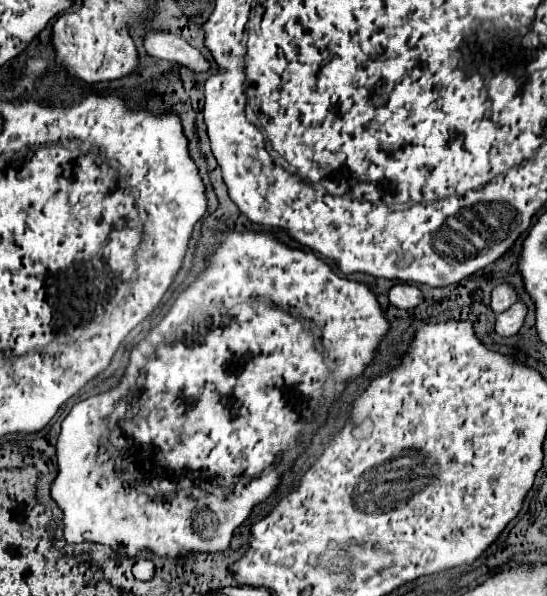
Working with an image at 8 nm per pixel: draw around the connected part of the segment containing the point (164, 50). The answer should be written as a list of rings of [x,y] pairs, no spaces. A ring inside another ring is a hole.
[[[146,32],[144,48],[150,56],[180,64],[194,74],[208,72],[212,68],[210,62],[196,48],[192,48],[184,38],[170,32]]]

